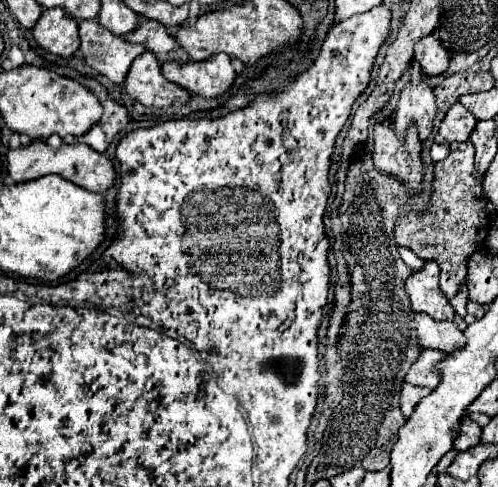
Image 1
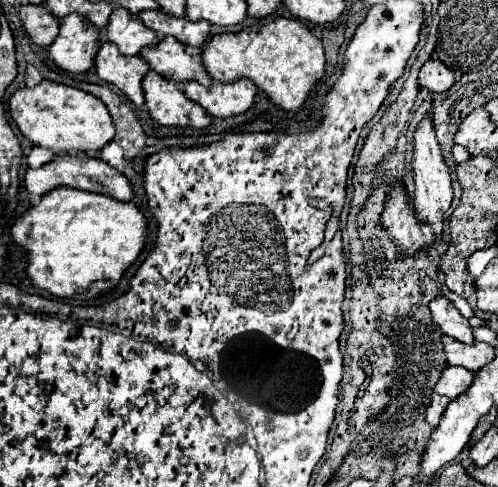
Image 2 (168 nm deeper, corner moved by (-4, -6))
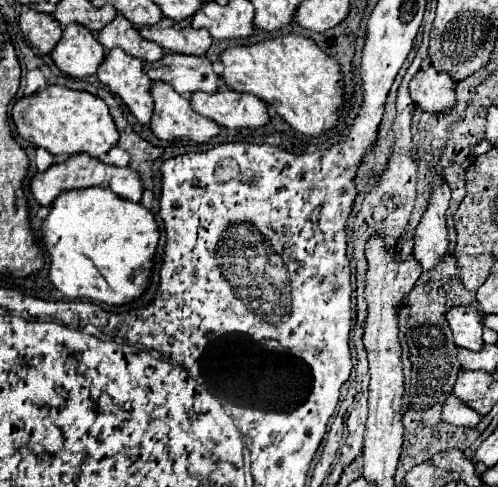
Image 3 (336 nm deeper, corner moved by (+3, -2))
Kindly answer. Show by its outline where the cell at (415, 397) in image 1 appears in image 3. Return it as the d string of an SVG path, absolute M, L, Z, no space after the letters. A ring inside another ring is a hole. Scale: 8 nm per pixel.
M454 395L448 397L442 411L442 421L458 425L458 427L476 427L482 421L482 415L478 415L474 409L470 409L464 401L456 399Z

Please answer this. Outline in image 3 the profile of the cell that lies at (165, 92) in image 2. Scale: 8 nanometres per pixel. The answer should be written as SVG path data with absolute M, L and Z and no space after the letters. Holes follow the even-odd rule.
M154 83L154 115L150 129L158 139L190 139L194 143L208 143L220 133L220 125L208 117L198 115L186 95L168 87L168 83Z

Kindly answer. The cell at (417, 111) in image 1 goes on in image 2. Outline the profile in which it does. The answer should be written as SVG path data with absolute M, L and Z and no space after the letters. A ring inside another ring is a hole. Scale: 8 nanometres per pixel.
M425 115L415 129L413 151L411 151L411 169L413 169L413 187L415 187L415 209L419 213L419 221L431 223L433 231L435 231L435 239L439 239L443 233L443 213L451 205L453 189L451 189L449 167L445 165L445 161L441 157L441 149L439 149L439 141L435 135L431 115Z

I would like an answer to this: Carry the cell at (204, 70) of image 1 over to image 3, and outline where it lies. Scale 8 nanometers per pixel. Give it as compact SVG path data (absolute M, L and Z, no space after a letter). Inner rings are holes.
M192 93L190 105L196 113L210 117L228 129L260 129L270 121L268 103L250 93Z

